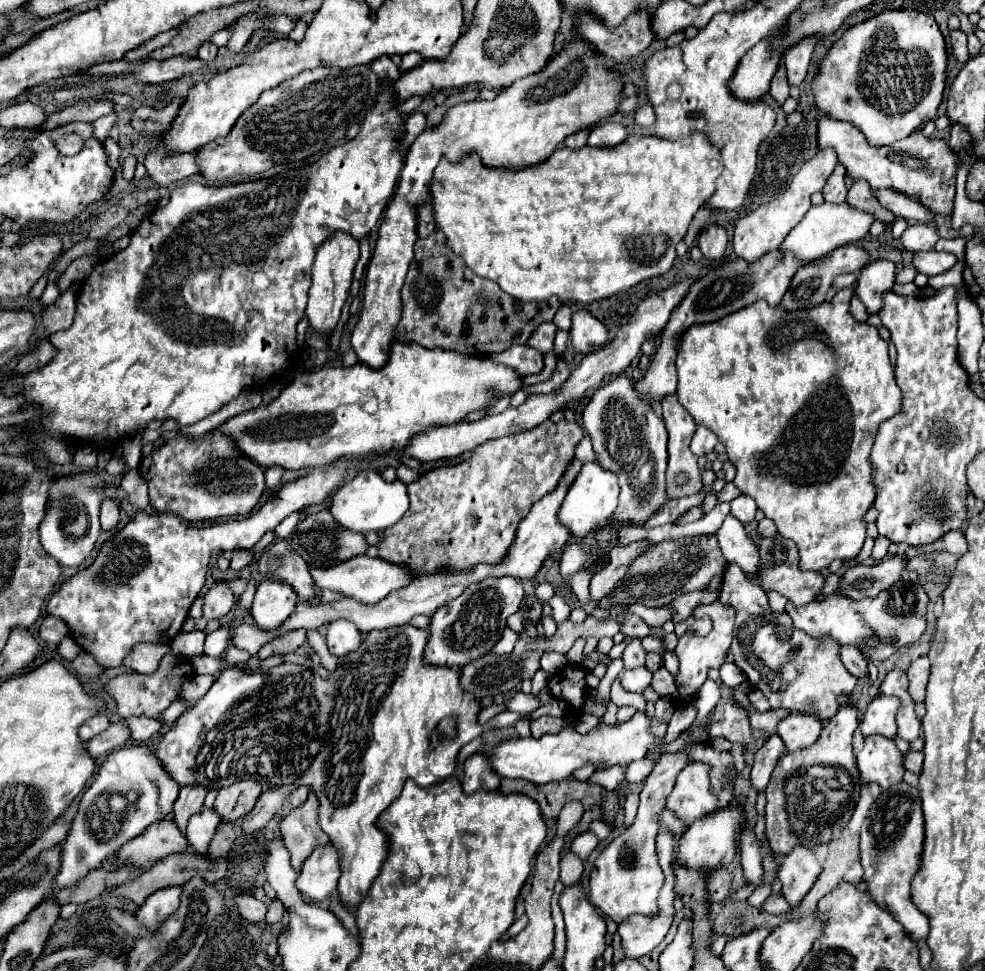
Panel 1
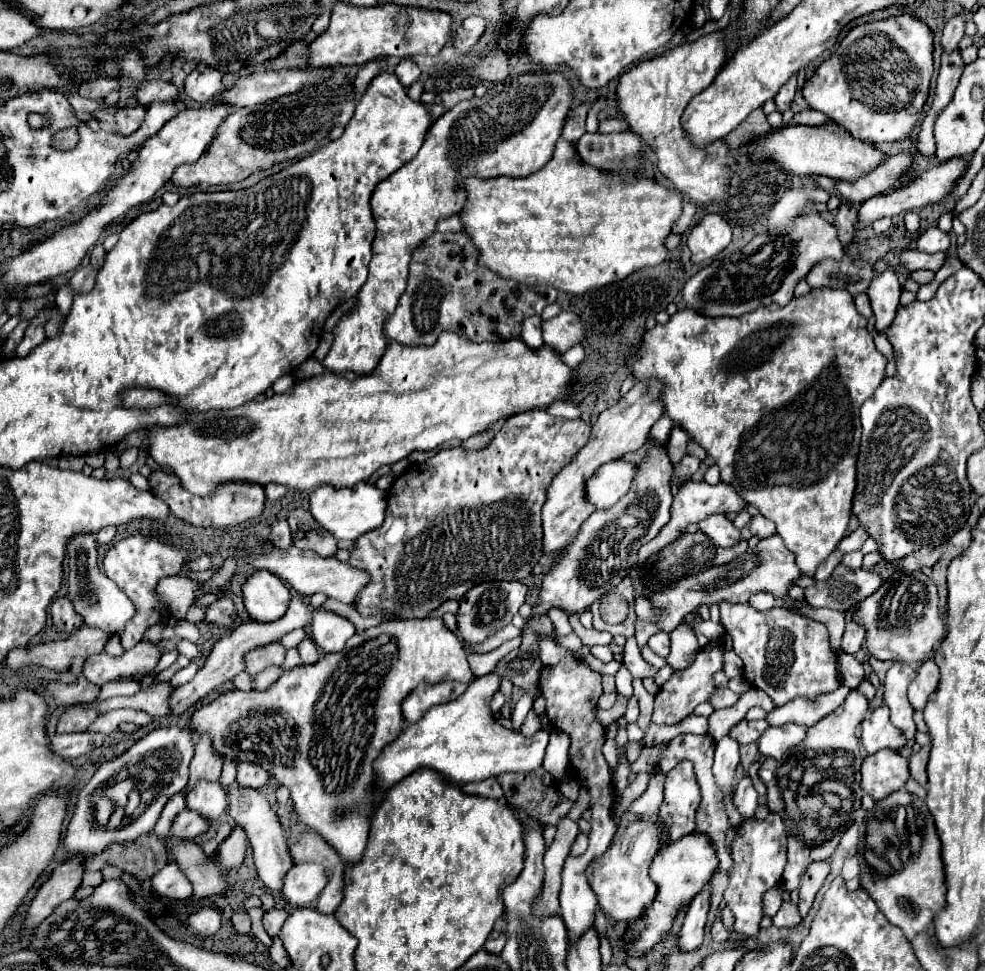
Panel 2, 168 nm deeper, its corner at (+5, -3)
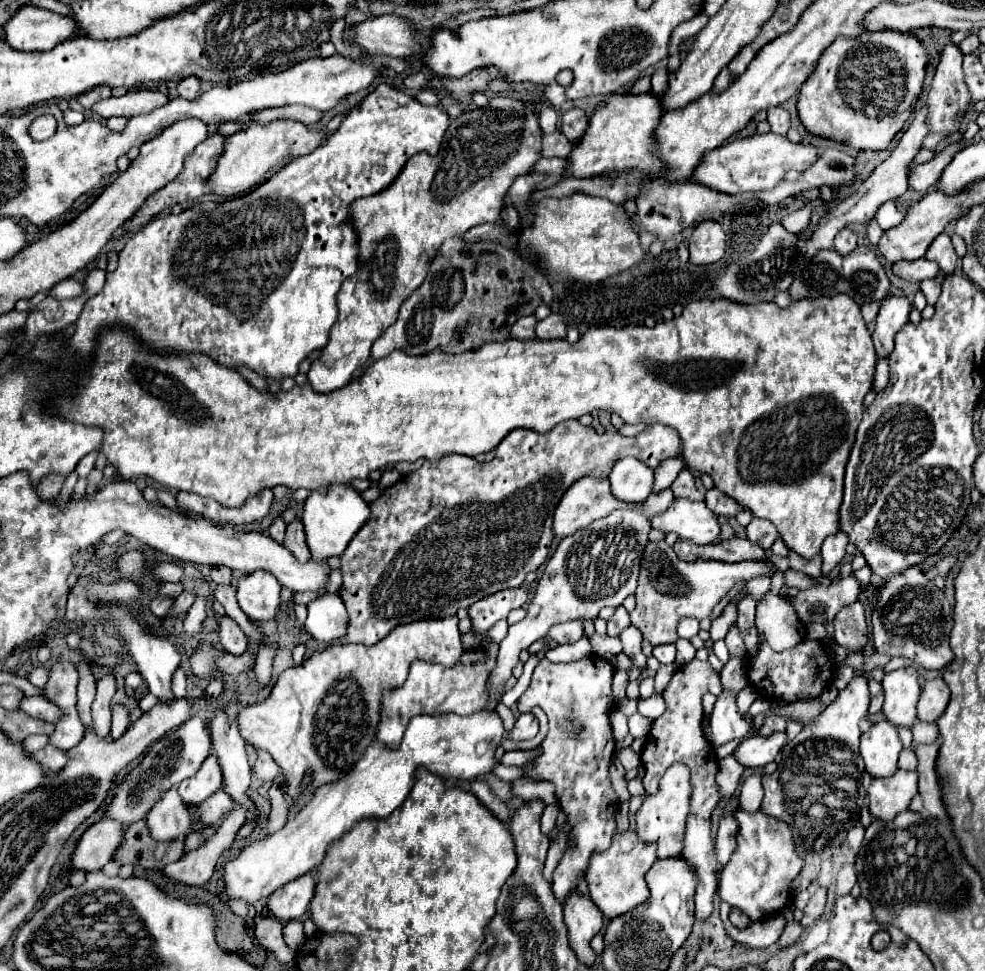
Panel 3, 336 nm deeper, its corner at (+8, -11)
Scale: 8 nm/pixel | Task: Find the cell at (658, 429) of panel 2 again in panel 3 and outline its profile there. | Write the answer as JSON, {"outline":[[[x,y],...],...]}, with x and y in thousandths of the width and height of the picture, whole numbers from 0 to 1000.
{"outline":[[[577,432],[575,436],[566,436],[562,438],[558,444],[554,446],[546,446],[546,444],[538,444],[538,442],[522,442],[514,448],[514,452],[510,452],[510,456],[504,460],[504,471],[497,477],[485,477],[481,471],[475,469],[453,469],[445,475],[430,475],[430,479],[416,487],[410,489],[402,499],[394,502],[388,506],[388,510],[376,518],[376,535],[370,539],[368,547],[363,547],[363,551],[359,551],[359,555],[355,557],[355,563],[351,563],[351,567],[347,570],[347,605],[345,605],[345,615],[353,627],[355,640],[353,640],[353,650],[351,650],[351,658],[347,658],[347,662],[368,662],[368,664],[380,664],[386,658],[390,658],[402,644],[408,642],[418,642],[424,637],[449,637],[449,635],[457,635],[463,633],[465,627],[469,625],[477,625],[479,621],[487,619],[493,613],[499,613],[504,609],[510,607],[518,607],[518,605],[528,605],[534,590],[536,588],[544,588],[558,570],[558,561],[562,555],[562,547],[560,547],[560,535],[562,535],[562,524],[569,518],[571,510],[575,508],[575,504],[591,493],[591,491],[607,491],[607,493],[615,493],[623,481],[625,475],[629,475],[631,471],[646,471],[650,475],[654,475],[658,481],[666,483],[672,475],[680,473],[680,471],[688,471],[692,467],[692,456],[688,452],[688,446],[682,440],[676,440],[672,436],[664,436],[658,438],[652,446],[648,446],[646,450],[631,450],[627,446],[605,446],[601,440],[593,440],[589,438],[585,432]]]}

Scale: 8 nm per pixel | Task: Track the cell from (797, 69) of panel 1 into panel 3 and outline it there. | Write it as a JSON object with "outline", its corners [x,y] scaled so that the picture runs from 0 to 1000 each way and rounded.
{"outline":[[[784,110],[780,112],[780,123],[778,123],[784,131],[784,137],[790,137],[790,139],[798,139],[800,133],[802,133],[802,118],[798,112],[794,110]]]}

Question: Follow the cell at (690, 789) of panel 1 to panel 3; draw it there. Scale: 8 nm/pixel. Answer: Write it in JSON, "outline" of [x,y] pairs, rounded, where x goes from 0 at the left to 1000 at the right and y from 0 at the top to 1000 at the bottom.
{"outline":[[[684,786],[678,790],[674,800],[670,802],[670,813],[666,819],[658,819],[652,831],[646,837],[646,858],[654,868],[666,868],[668,885],[688,883],[694,868],[696,839],[701,831],[701,794],[692,786]]]}

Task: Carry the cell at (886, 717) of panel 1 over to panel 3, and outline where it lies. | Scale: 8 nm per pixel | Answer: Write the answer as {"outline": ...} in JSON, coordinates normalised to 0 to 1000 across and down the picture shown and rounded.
{"outline":[[[893,743],[883,749],[883,753],[875,755],[873,778],[879,786],[879,794],[885,800],[904,800],[912,794],[912,778],[916,773],[916,765],[912,761],[912,751]]]}

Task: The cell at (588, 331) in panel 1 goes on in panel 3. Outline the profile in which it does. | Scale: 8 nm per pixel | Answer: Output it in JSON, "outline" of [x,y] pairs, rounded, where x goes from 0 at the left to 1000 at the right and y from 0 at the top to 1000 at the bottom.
{"outline":[[[558,322],[554,329],[544,333],[544,347],[546,349],[573,349],[575,347],[575,335],[569,324]]]}

